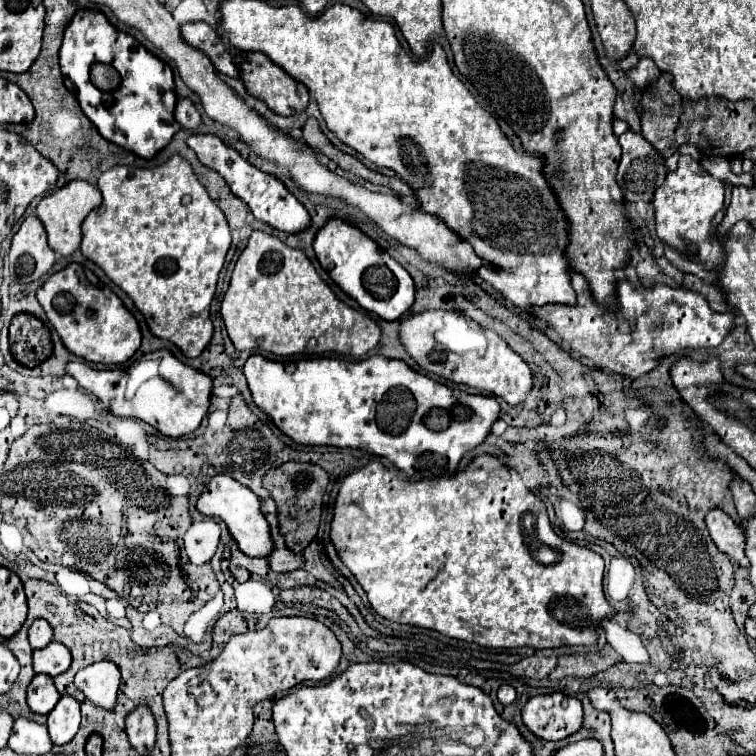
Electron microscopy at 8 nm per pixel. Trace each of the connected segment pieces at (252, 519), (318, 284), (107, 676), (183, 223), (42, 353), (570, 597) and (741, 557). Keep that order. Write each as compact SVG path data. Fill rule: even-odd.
M228 474L212 476L206 482L206 486L204 486L204 490L202 490L202 494L200 494L198 502L196 502L196 510L200 514L204 514L204 516L218 516L218 518L222 518L226 522L226 526L228 526L230 536L236 540L238 548L246 556L266 558L270 554L270 550L272 550L270 528L268 528L266 518L260 512L260 500L258 500L258 496L250 488L246 488L244 484L240 484L232 476L228 476Z
M262 230L250 234L232 270L220 314L236 350L262 352L264 348L278 356L318 356L334 352L360 358L376 348L382 336L374 318L352 310L336 298L302 250L288 248L278 236Z
M100 660L84 666L82 670L78 670L74 682L78 690L82 690L84 696L96 706L102 706L106 710L114 708L120 686L120 670L114 662Z
M178 154L154 168L114 166L114 170L98 178L98 188L102 190L104 202L82 222L82 254L98 264L106 276L132 298L154 336L174 342L188 358L200 356L214 334L210 302L232 242L224 212L210 200L190 162Z
M28 312L16 314L10 324L10 352L22 366L42 364L52 354L50 330Z
M480 454L472 458L472 462L466 468L458 469L453 475L435 480L423 478L409 480L400 470L380 462L372 460L366 466L350 472L336 496L334 516L330 524L330 540L344 562L344 566L356 576L358 584L364 588L372 610L398 624L412 624L420 628L432 628L440 634L446 634L450 638L460 638L466 642L476 642L480 646L488 648L520 648L520 646L532 646L532 648L558 648L558 646L592 646L596 642L596 628L604 618L612 618L614 610L608 604L604 590L602 590L602 572L604 572L604 560L600 554L592 552L590 548L578 546L574 542L560 540L556 532L550 526L546 506L540 498L536 498L522 482L518 472L514 468L504 466L498 458L490 454ZM542 548L550 548L558 552L556 562L544 562L540 552Z
M720 508L708 512L706 516L706 524L708 524L708 532L714 540L714 544L718 546L720 552L726 552L734 562L738 562L744 568L750 568L748 558L744 554L744 546L746 546L746 530L742 530L742 524L734 522L726 512L722 512Z

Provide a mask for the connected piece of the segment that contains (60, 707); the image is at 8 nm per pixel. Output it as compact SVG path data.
M64 694L48 714L48 730L54 744L68 744L80 728L80 702Z

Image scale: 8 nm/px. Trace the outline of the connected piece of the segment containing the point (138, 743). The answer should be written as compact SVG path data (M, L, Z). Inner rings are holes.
M146 704L136 706L128 716L126 716L126 732L130 738L130 744L140 752L148 754L154 748L154 738L156 738L156 720Z

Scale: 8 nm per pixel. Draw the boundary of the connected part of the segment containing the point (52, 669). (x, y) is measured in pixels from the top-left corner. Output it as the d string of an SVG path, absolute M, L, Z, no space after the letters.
M50 642L42 650L34 650L34 672L50 674L52 678L70 668L70 652L62 642Z

